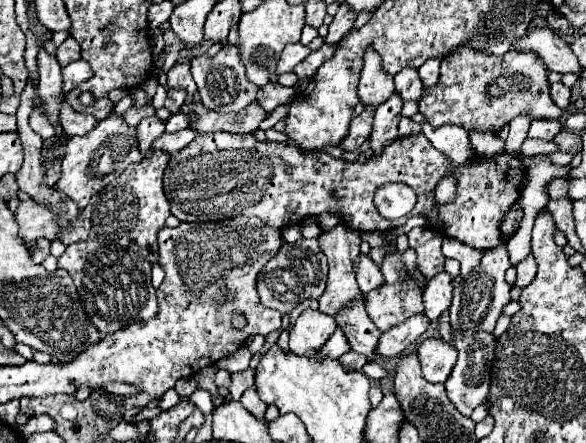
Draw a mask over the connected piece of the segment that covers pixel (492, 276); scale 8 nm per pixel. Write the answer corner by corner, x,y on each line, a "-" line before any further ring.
502,243
500,247
484,251
480,265
472,269
472,273
462,281
460,287
454,289
454,299
450,305
450,325
454,333
454,349
458,351
458,361
446,381
446,391
462,415
470,415
476,405
488,399
490,369
496,345
492,329
500,317
502,307
510,303
510,285
504,279
508,267
510,257
506,243

